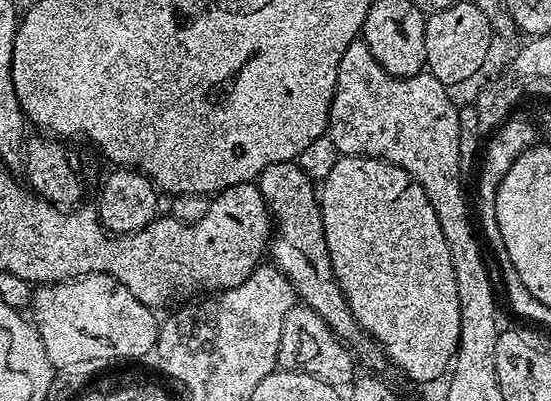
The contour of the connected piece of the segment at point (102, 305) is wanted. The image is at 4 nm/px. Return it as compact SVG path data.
M94 272L88 276L77 276L74 278L64 279L57 284L41 284L34 289L31 298L30 315L33 314L33 323L36 332L39 333L41 342L43 343L43 354L49 358L52 369L69 368L76 364L86 364L92 366L94 362L107 358L111 362L117 360L139 360L143 355L150 353L155 347L155 339L159 337L160 321L155 320L156 313L150 308L146 308L141 302L137 302L137 298L133 298L133 294L129 294L129 290L125 290L125 286L121 286L121 282L117 282L117 278L113 278L107 272Z

